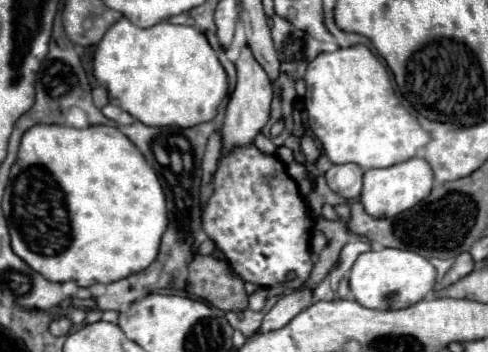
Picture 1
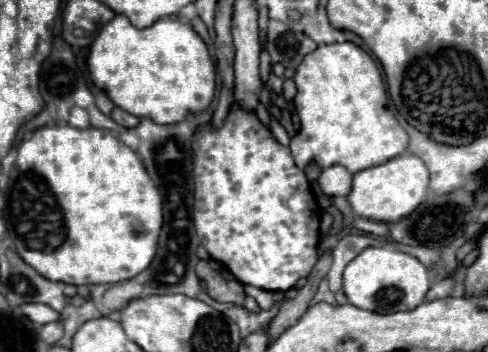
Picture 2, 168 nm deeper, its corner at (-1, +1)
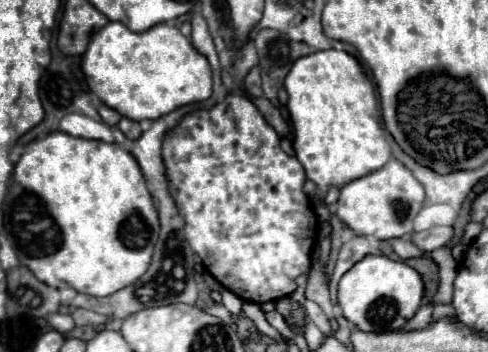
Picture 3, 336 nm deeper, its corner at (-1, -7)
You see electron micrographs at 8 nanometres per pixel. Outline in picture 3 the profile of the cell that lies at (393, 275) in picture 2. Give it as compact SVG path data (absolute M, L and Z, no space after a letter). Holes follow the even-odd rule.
M366 256L356 262L338 284L338 304L344 318L362 332L400 330L420 308L424 284L420 274L406 262L394 262L386 256Z

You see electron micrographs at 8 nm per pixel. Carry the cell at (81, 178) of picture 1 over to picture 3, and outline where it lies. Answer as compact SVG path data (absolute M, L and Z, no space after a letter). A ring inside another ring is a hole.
M50 132L44 140L34 140L26 146L24 154L20 156L18 164L14 166L14 188L10 188L8 192L8 206L10 206L10 228L8 234L12 238L12 246L16 256L20 258L20 262L32 270L34 276L38 276L38 280L42 280L44 284L50 284L52 288L74 288L78 292L90 294L90 296L110 296L114 292L118 292L120 288L132 284L134 280L138 280L138 276L142 276L142 272L146 272L148 264L150 264L150 256L154 250L154 244L158 240L158 232L160 232L160 224L158 224L158 214L156 208L152 204L150 192L146 188L144 176L138 168L136 158L120 148L118 144L106 144L100 140L86 140L86 138L74 138L66 132Z

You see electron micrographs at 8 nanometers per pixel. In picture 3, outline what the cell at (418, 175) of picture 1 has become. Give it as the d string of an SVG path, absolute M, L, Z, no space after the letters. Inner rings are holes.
M390 160L380 170L374 170L342 186L334 212L354 234L390 240L412 234L412 224L422 204L424 204L422 184L414 180L412 172L402 162Z

